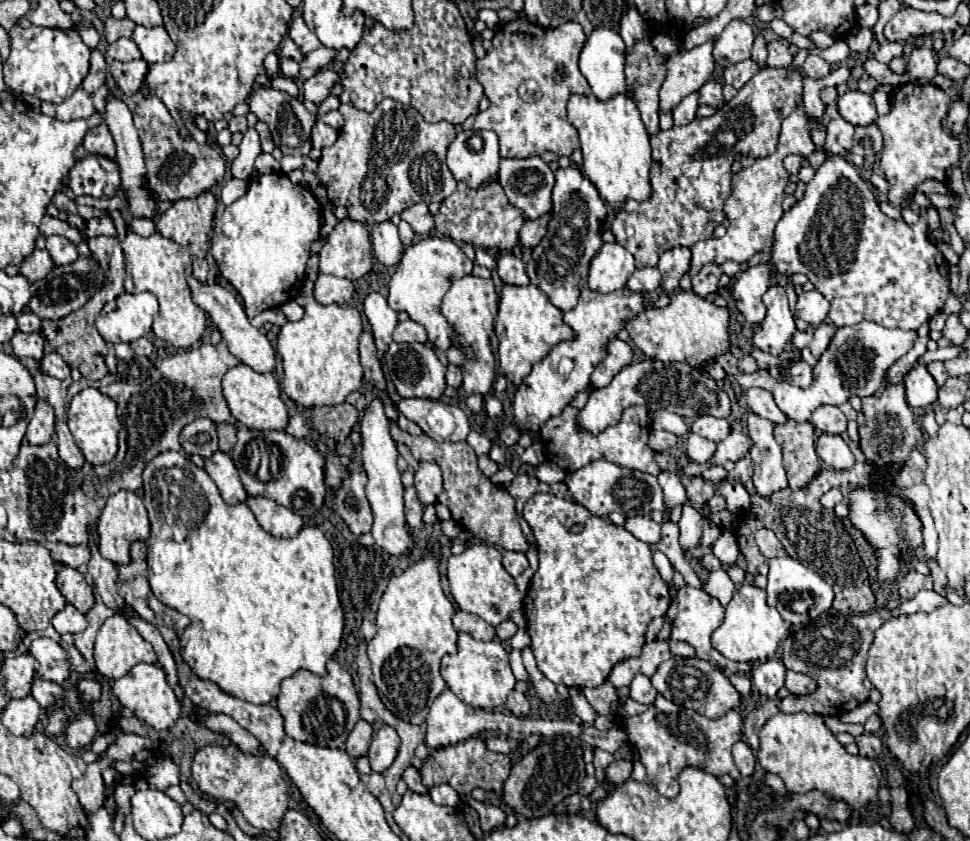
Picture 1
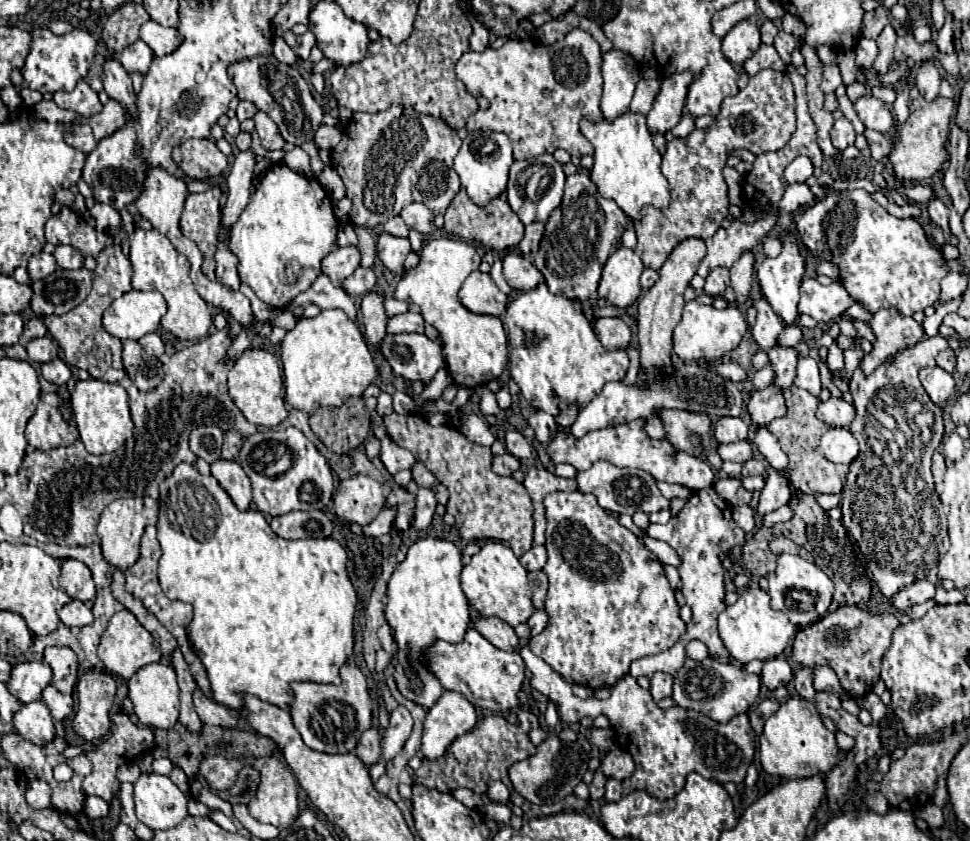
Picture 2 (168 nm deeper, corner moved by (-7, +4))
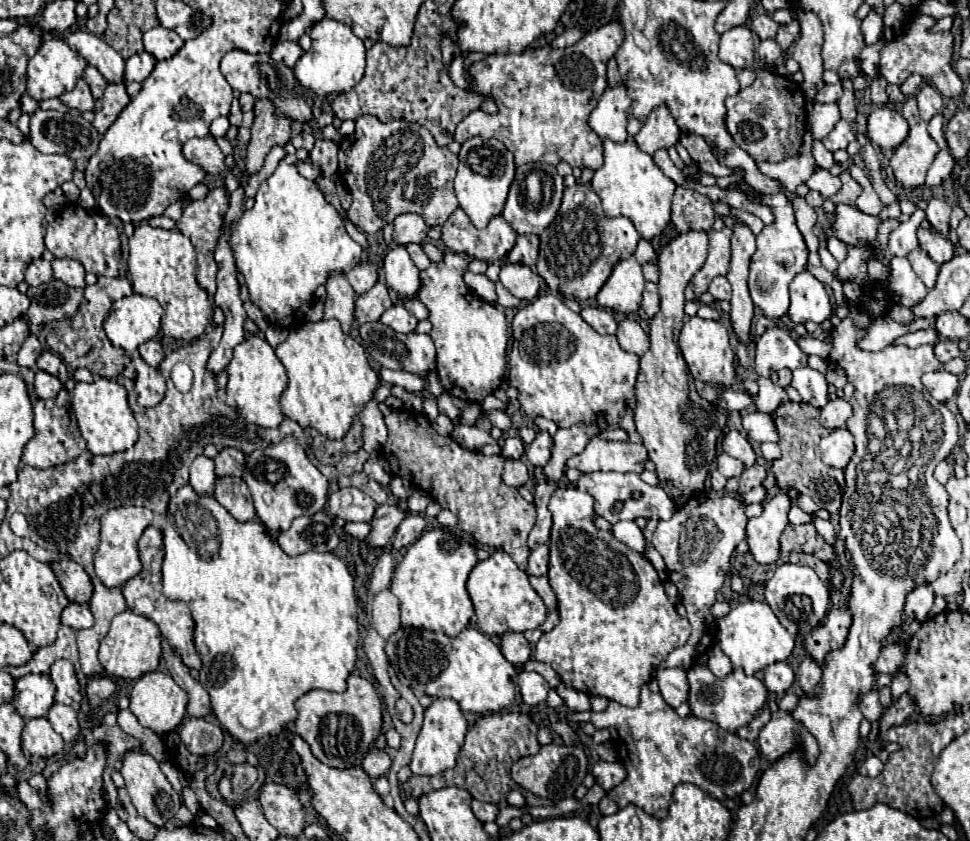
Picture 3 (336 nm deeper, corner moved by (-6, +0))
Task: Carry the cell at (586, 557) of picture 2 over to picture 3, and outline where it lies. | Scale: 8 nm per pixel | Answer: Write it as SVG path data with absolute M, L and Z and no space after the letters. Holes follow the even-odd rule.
M577 488L555 490L551 496L549 512L553 514L553 530L549 540L549 582L559 606L559 624L551 632L545 632L533 646L533 658L549 664L565 686L589 696L605 696L623 706L637 706L639 688L651 680L653 666L657 666L665 654L687 642L691 626L675 612L657 570L645 554L633 552L619 544L611 532L603 532L595 526L593 504L593 496Z

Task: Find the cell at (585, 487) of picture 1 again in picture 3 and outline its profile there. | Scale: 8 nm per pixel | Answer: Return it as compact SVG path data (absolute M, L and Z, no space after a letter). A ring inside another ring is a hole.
M591 472L581 474L577 488L581 492L589 492L595 498L595 514L607 518L611 524L619 520L635 520L635 518L659 518L669 520L677 506L667 496L661 486L649 486L641 480L639 474L621 474L621 472Z

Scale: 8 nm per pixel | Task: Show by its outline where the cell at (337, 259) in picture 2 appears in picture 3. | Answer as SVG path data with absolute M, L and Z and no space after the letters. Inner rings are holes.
M337 270L331 272L327 282L327 300L325 300L325 318L337 318L341 322L341 328L345 330L345 334L349 334L351 326L353 326L353 310L355 310L355 292L349 286L347 274Z

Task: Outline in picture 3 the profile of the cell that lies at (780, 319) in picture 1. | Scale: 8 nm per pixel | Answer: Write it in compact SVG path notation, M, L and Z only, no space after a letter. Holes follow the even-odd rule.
M781 188L775 194L761 194L761 204L769 206L773 210L773 224L765 226L763 232L757 236L757 252L751 258L751 274L749 274L749 292L755 302L763 310L763 314L771 320L777 320L787 314L789 310L789 284L791 280L805 270L807 266L807 246L805 240L795 226L793 208L791 202L785 196L785 190Z

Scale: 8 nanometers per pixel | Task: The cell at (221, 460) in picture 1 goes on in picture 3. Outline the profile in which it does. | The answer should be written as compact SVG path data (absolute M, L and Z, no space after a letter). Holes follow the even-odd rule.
M219 476L215 480L215 500L239 522L247 522L255 518L255 508L251 500L251 492L243 478L235 476Z

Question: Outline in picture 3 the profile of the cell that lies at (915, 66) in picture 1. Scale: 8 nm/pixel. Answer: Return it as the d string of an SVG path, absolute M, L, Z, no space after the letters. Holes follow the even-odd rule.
M925 82L919 92L917 92L917 102L919 102L919 112L923 120L931 120L937 112L941 112L945 108L943 96L935 90L933 84Z

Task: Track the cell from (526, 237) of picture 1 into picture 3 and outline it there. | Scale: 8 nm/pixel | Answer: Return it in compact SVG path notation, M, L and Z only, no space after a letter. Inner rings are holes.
M537 234L519 236L515 246L513 246L513 250L509 252L509 262L533 266L535 260L537 260L537 244L539 244L539 236Z

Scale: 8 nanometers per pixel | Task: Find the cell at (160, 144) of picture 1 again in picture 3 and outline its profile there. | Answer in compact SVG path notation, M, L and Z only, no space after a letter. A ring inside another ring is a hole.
M213 136L187 140L183 144L183 154L189 162L201 166L207 174L221 174L225 170L225 154L219 150Z

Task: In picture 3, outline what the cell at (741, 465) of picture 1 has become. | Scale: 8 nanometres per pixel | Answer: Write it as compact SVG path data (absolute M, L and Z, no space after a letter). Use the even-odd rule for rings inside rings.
M753 464L753 466L745 468L739 478L739 492L749 492L751 488L761 486L765 476L767 476L767 472L765 472L763 464Z

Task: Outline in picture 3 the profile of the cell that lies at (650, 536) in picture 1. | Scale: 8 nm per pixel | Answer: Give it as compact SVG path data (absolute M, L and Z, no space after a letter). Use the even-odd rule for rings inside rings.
M701 490L693 494L683 506L677 508L671 520L659 522L657 530L653 532L651 544L655 550L663 556L669 580L677 586L681 594L681 602L687 608L687 620L691 624L691 636L685 646L675 648L655 670L653 678L663 668L683 668L689 670L689 666L695 664L697 654L703 654L715 638L717 622L711 614L711 606L717 602L717 592L725 582L725 576L731 568L731 556L737 548L737 544L745 538L745 512L735 496L727 496L725 492L715 490Z

